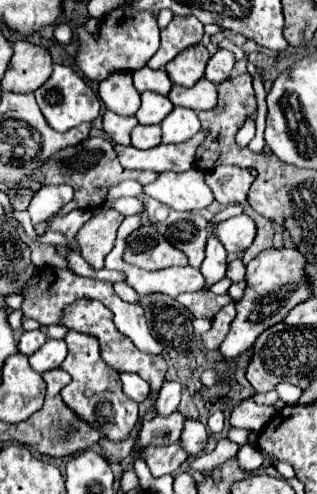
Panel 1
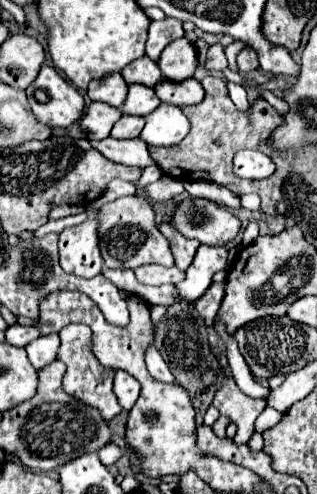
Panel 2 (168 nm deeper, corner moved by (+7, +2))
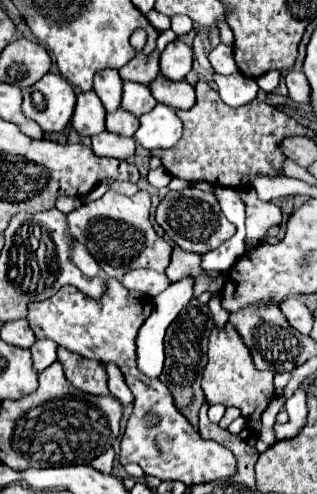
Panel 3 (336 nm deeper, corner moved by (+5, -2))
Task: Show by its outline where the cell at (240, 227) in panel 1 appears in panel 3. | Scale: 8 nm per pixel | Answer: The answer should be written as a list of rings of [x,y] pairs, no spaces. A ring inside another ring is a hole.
[[[188,186],[182,192],[168,192],[164,200],[160,200],[156,208],[156,222],[162,226],[162,230],[174,240],[176,246],[180,246],[186,252],[194,252],[204,256],[206,252],[218,248],[222,242],[234,236],[236,226],[226,220],[226,216],[220,210],[220,204],[214,194],[202,192],[196,186]]]

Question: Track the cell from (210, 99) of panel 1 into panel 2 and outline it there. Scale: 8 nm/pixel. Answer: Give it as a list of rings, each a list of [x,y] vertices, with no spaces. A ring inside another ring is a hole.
[[[188,78],[186,82],[162,80],[154,86],[154,92],[162,102],[174,104],[178,108],[200,104],[204,100],[204,94],[206,94],[202,84],[196,78]]]

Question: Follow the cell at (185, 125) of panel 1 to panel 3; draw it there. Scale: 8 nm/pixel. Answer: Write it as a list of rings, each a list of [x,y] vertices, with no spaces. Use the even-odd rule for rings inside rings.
[[[156,104],[148,114],[142,114],[134,138],[148,150],[170,148],[182,136],[182,122],[166,104]]]

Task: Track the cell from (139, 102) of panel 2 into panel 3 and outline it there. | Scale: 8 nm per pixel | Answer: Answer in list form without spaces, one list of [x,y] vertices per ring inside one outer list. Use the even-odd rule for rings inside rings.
[[[124,82],[124,88],[122,88],[122,108],[124,110],[132,112],[134,116],[142,116],[154,106],[156,106],[156,100],[150,94],[148,86],[142,86],[136,82]]]

